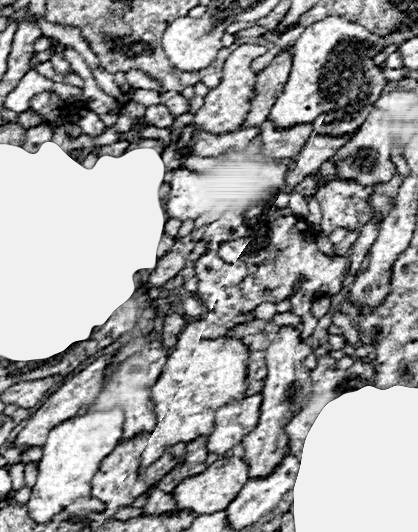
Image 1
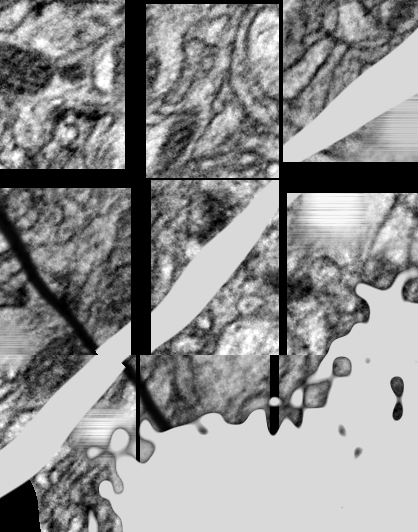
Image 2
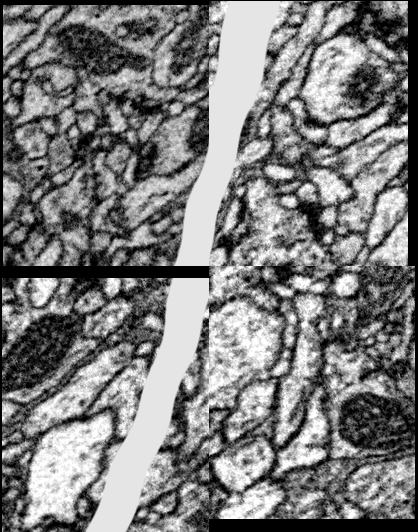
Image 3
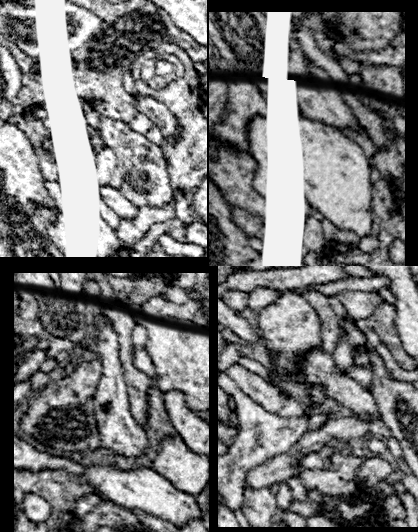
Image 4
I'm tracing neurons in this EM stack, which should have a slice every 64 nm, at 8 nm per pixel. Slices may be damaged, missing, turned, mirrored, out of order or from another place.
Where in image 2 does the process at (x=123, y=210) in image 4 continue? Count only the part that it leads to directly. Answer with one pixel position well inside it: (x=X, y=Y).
(x=74, y=216)

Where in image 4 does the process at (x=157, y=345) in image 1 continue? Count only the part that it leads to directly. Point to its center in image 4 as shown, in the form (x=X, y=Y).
(x=244, y=103)

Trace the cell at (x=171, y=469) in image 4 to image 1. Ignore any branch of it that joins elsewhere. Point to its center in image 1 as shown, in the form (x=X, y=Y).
(x=209, y=493)

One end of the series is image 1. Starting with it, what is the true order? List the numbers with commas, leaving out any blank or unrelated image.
1, 3, 2, 4

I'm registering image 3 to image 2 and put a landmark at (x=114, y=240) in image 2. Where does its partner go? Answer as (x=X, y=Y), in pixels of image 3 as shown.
(x=137, y=221)

